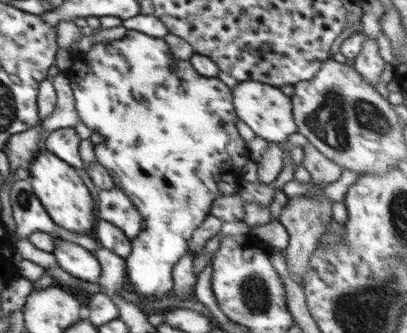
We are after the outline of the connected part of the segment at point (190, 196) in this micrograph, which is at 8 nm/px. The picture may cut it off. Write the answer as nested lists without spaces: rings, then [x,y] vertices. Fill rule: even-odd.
[[[129,30],[125,36],[118,40],[109,41],[107,43],[96,43],[88,52],[76,51],[71,56],[74,64],[71,72],[65,72],[70,79],[70,85],[75,96],[75,110],[77,110],[78,120],[88,126],[94,133],[103,137],[103,142],[94,145],[94,153],[97,161],[101,163],[108,174],[111,175],[114,186],[123,190],[127,197],[134,203],[137,211],[144,219],[144,230],[133,240],[132,250],[126,259],[127,280],[133,286],[133,292],[136,292],[143,298],[138,307],[142,314],[151,314],[155,312],[152,306],[153,302],[161,300],[161,298],[169,297],[169,292],[174,288],[174,280],[172,279],[173,266],[187,253],[190,253],[189,242],[191,241],[194,230],[205,221],[210,215],[211,204],[220,197],[219,182],[224,174],[232,174],[234,170],[242,170],[247,160],[249,160],[246,142],[243,140],[235,123],[238,121],[237,113],[234,109],[232,88],[229,88],[220,78],[201,76],[189,60],[175,59],[170,53],[169,46],[163,38],[155,38],[135,30]]]

